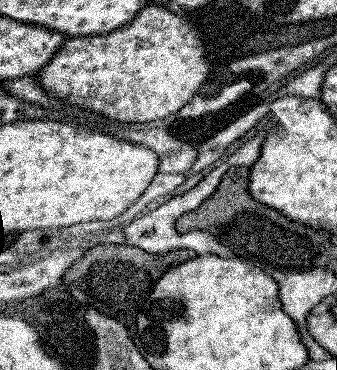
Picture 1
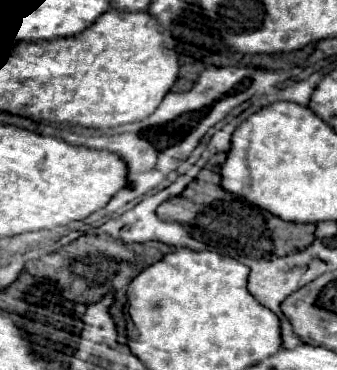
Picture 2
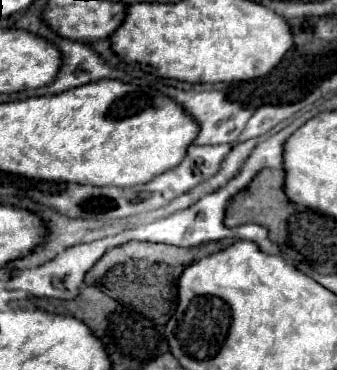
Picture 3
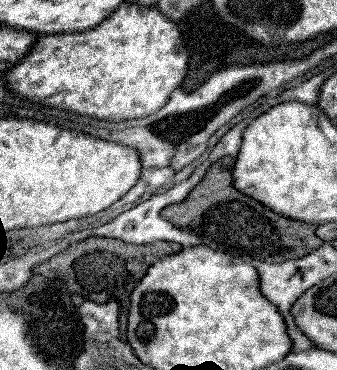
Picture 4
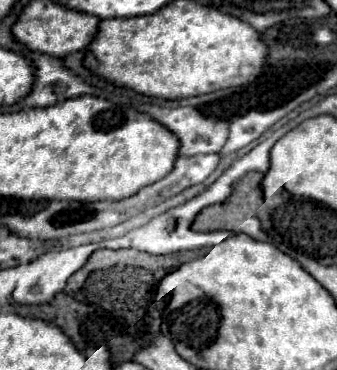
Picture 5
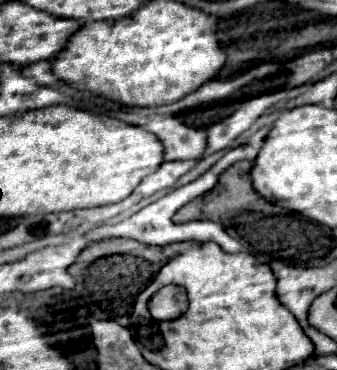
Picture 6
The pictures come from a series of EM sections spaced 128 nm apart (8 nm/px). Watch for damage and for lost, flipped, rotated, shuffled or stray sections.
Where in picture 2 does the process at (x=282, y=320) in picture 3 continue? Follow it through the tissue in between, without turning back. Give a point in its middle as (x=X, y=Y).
(x=192, y=319)

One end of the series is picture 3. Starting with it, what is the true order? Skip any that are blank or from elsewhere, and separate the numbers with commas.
3, 5, 6, 1, 4, 2

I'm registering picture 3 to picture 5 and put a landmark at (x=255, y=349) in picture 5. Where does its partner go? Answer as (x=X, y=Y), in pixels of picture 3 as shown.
(x=246, y=357)

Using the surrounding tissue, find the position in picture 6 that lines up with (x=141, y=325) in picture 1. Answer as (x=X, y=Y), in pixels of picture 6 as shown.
(x=134, y=317)

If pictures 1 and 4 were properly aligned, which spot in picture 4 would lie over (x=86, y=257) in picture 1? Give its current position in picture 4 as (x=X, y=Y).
(x=79, y=249)

